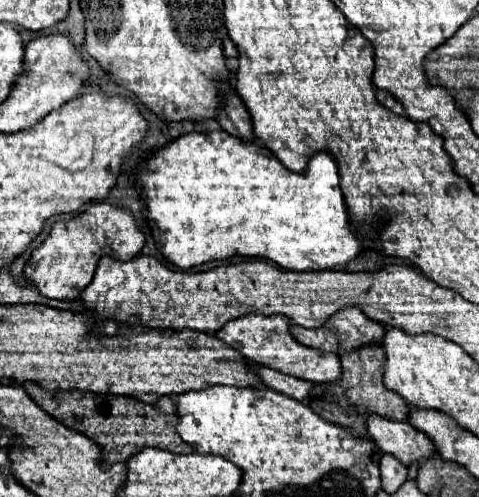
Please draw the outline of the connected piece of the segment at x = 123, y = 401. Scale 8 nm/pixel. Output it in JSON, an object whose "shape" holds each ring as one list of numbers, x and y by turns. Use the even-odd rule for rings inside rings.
{"shape":[[27,382,23,384,23,388,29,394,29,398,35,400,35,404,43,408,51,418,91,438,103,450,101,466,105,470,109,470,115,462,125,462,129,456,141,452,147,446,179,454,193,452,193,448,187,442,183,442,175,430,179,424,179,414,177,414,177,404,171,396,159,398,157,404,143,404,127,396,109,396,91,392,47,392,35,382]]}

